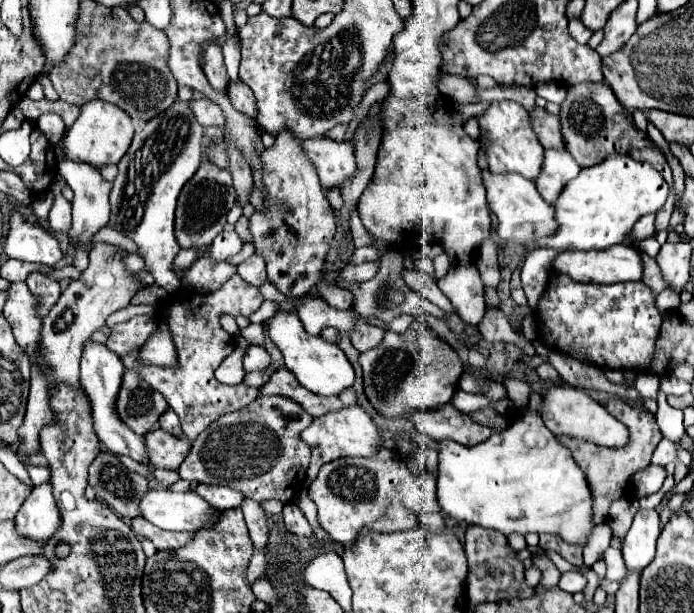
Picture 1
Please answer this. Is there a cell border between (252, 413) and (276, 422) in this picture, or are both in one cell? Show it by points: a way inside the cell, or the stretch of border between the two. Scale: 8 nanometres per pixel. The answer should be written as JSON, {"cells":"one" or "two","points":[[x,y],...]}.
{"cells":"one","points":[[261,416]]}

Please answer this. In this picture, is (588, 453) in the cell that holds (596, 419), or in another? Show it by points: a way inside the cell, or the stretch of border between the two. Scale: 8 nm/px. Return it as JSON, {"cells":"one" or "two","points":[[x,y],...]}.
{"cells":"two","points":[[564,436],[570,436],[581,440],[591,441],[593,444],[604,446],[607,448],[618,448]]}

